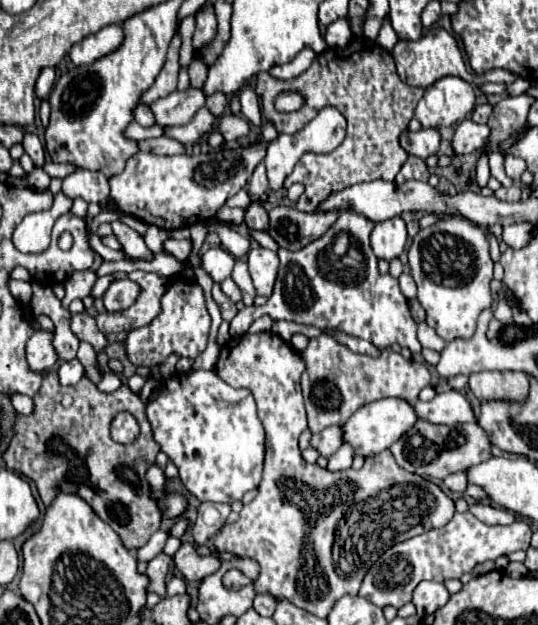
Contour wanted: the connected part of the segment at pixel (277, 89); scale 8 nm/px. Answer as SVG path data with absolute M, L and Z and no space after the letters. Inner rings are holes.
M355 39L341 51L327 49L315 57L313 65L305 73L289 81L273 79L265 71L257 73L255 93L261 97L263 115L279 133L299 133L327 105L339 109L339 113L347 119L347 139L343 139L335 151L325 155L305 153L287 177L285 187L291 187L293 183L305 185L305 193L297 201L299 211L315 213L331 193L363 181L393 181L407 159L407 153L399 145L399 135L407 129L415 105L423 97L423 89L403 83L397 75L393 57L379 45L365 43L367 41ZM281 93L299 93L303 97L303 107L291 113L275 111L275 97Z

